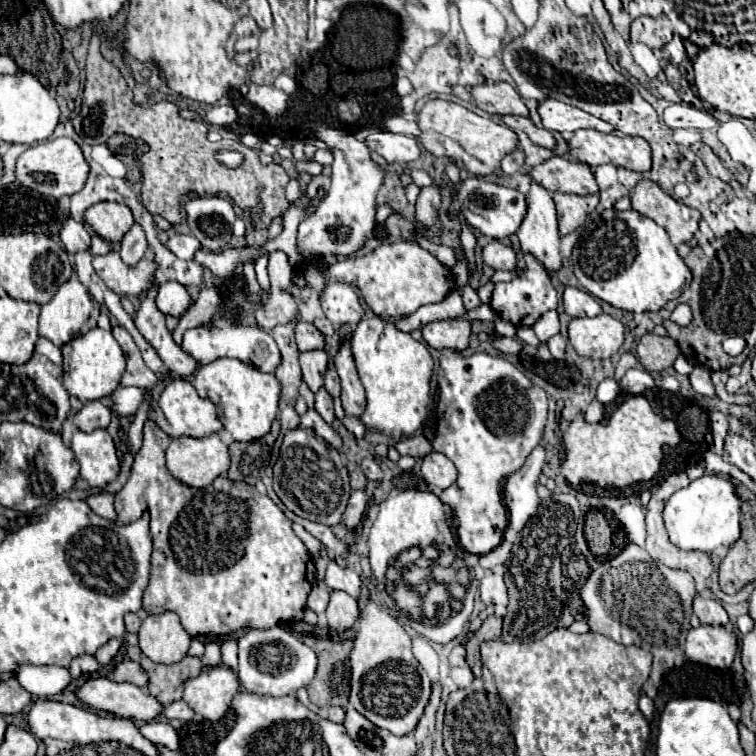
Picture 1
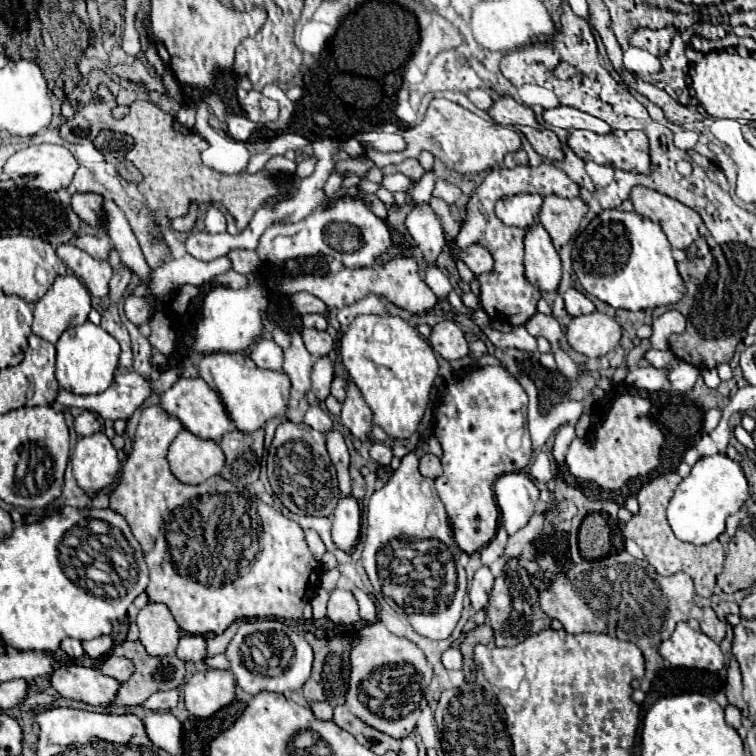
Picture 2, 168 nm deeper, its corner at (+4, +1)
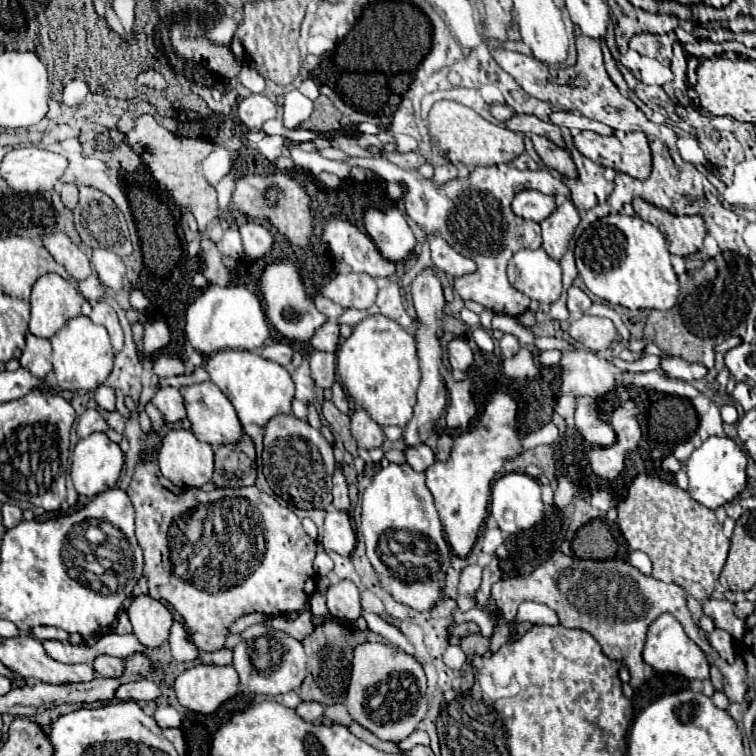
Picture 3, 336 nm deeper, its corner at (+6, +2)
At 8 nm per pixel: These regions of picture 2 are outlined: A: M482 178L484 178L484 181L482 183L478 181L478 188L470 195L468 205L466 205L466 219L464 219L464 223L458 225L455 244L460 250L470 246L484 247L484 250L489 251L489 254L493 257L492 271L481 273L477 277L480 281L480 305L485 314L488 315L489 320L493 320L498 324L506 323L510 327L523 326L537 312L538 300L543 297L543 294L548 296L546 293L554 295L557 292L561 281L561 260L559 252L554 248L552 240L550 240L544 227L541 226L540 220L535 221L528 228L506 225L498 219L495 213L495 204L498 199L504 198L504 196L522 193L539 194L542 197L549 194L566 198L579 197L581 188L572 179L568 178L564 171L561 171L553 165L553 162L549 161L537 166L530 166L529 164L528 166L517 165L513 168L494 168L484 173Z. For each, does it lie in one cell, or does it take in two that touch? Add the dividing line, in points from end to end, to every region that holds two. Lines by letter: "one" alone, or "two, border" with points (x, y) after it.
A: two, border (527, 228), (523, 241), (523, 276), (542, 294)

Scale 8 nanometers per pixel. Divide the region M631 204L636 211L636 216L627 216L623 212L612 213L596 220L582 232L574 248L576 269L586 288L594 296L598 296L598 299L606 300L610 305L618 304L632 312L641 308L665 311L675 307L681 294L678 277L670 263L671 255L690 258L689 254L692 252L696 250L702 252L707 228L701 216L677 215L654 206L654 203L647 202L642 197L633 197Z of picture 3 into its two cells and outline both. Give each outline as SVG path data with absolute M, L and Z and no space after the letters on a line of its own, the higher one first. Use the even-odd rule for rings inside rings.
M633 197L631 204L637 216L664 234L671 255L690 258L692 252L702 252L707 228L701 216L677 215L654 206L654 203L647 202L642 197Z
M612 213L596 220L588 226L582 236L576 240L574 256L576 269L582 277L586 288L598 299L606 300L610 305L620 305L636 312L639 309L656 309L665 311L675 307L681 288L678 277L670 263L671 253L666 238L658 228L640 216L627 216L625 213Z

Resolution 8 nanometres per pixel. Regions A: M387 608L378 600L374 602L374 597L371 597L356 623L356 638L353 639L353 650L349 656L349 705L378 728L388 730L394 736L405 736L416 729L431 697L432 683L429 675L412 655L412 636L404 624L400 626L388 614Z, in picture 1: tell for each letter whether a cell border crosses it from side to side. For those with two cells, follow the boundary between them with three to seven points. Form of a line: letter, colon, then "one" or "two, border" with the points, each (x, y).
A: one

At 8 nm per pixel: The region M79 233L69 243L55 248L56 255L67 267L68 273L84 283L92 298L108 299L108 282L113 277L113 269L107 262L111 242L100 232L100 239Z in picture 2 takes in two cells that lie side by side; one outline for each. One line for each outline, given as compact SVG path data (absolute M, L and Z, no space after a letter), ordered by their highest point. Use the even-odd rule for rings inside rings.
M85 232L79 233L79 235L73 238L73 243L79 249L83 249L86 253L90 254L93 259L99 259L101 262L107 262L110 255L111 242L109 238L100 232L100 239L98 237L92 237L92 235L84 235Z
M73 241L63 243L55 248L56 255L67 267L68 273L78 277L84 283L92 298L108 299L108 282L113 277L113 269L108 262L93 259Z

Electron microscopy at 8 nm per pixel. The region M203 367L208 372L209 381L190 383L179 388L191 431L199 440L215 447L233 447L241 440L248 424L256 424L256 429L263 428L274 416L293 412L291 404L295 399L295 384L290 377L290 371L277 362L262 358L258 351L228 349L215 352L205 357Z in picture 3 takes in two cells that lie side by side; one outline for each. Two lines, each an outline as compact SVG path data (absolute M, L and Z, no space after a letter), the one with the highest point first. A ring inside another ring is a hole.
M228 349L215 352L205 357L203 367L208 372L209 381L214 382L228 397L245 429L248 429L248 424L256 424L256 429L263 428L274 416L293 412L291 404L295 399L295 384L290 377L290 371L287 370L287 367L280 366L277 362L262 358L258 351Z
M214 382L190 383L190 385L181 386L179 392L186 409L186 417L190 421L191 431L199 440L215 447L233 447L241 440L245 428L242 426L228 397Z

